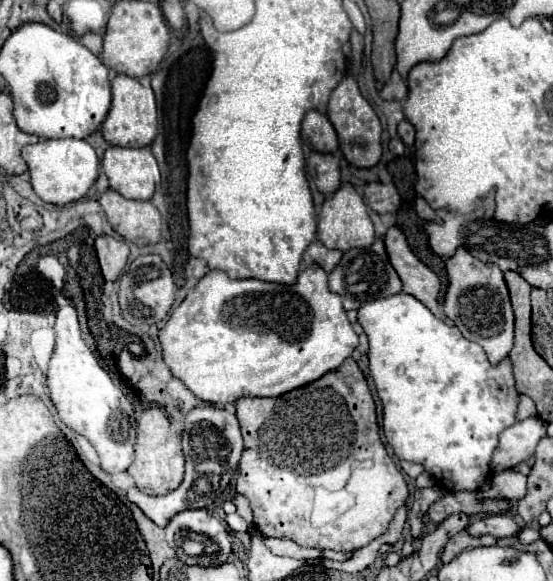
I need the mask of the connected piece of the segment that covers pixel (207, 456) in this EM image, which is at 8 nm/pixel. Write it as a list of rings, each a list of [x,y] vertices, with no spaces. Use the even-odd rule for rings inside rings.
[[[201,403],[185,415],[181,443],[183,443],[183,455],[185,455],[185,479],[175,491],[161,497],[145,495],[137,487],[131,487],[127,491],[129,501],[139,505],[141,511],[159,527],[165,527],[171,521],[171,517],[175,517],[177,513],[185,509],[205,509],[213,505],[213,501],[229,485],[243,451],[243,437],[241,437],[239,421],[235,413],[215,403]],[[199,473],[209,473],[209,475],[199,475]]]

